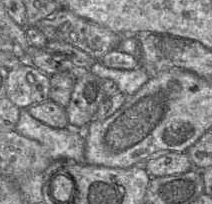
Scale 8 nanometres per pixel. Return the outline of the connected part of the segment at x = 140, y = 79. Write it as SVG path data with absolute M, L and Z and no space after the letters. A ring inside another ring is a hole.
M91 61L88 70L103 80L114 81L118 91L127 97L134 95L150 78L150 74L141 66L132 70L119 70L107 68L100 61Z

